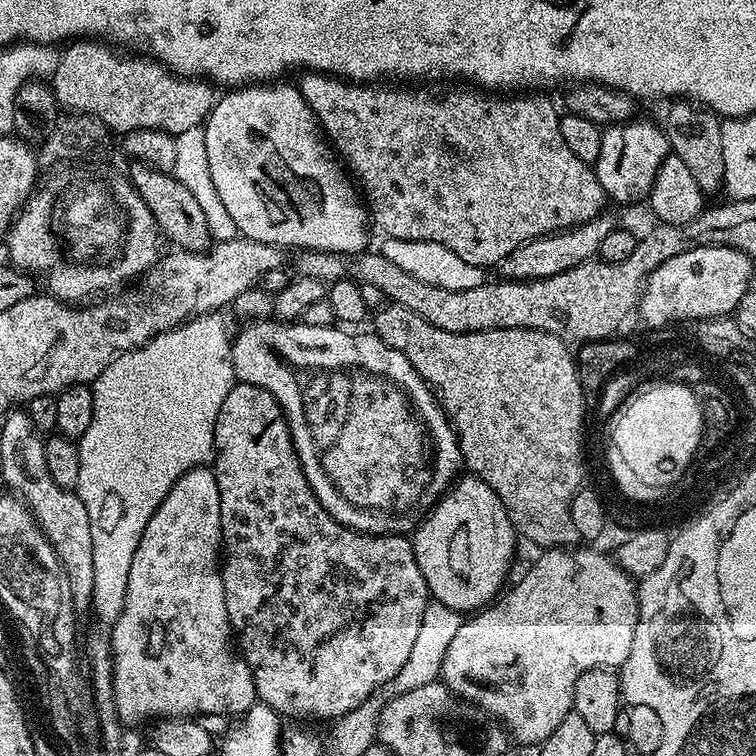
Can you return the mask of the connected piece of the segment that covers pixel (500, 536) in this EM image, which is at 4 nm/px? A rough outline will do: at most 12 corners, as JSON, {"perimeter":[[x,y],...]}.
{"perimeter":[[471,474],[410,539],[429,597],[461,614],[501,595],[518,543]]}

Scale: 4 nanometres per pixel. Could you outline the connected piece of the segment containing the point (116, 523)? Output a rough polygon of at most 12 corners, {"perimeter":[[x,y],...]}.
{"perimeter":[[196,316],[90,387],[74,489],[94,612],[174,482],[214,456],[238,381],[228,324]]}

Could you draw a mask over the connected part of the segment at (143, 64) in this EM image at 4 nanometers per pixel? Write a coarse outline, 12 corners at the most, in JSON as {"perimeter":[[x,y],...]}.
{"perimeter":[[96,38],[68,46],[56,103],[112,134],[201,127],[217,89]]}

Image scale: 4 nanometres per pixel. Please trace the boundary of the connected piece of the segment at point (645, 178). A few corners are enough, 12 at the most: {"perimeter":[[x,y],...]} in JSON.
{"perimeter":[[659,123],[603,129],[596,177],[609,201],[647,201],[670,154]]}

